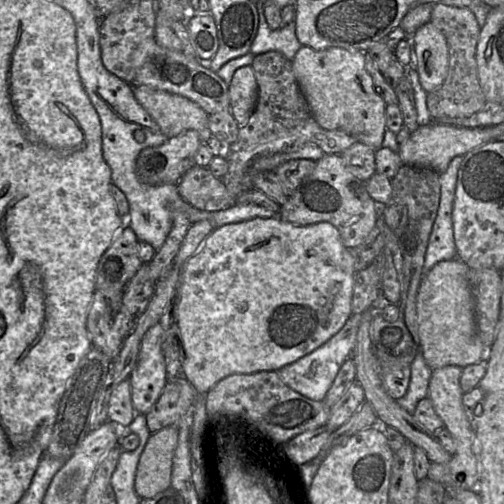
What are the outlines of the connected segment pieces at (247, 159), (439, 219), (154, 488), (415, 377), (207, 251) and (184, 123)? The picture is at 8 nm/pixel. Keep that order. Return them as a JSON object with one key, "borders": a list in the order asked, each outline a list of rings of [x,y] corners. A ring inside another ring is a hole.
{"borders":[[[[269,51],[254,56],[251,64],[258,86],[258,99],[247,123],[239,128],[238,138],[232,144],[224,147],[223,154],[228,163],[227,173],[222,182],[242,181],[250,172],[250,164],[256,157],[297,151],[306,144],[317,145],[325,154],[341,154],[357,142],[356,138],[342,130],[325,130],[313,117],[309,105],[300,90],[293,72],[292,61],[277,51]]],[[[454,157],[449,163],[447,170],[439,174],[440,202],[425,253],[422,269],[423,275],[436,263],[443,260],[452,260],[457,257],[453,235],[452,210],[458,170],[463,157]]],[[[167,426],[150,435],[140,456],[135,477],[135,491],[140,499],[153,498],[171,487],[177,443],[176,426]]],[[[421,350],[416,354],[411,365],[411,376],[406,394],[396,399],[397,403],[409,413],[413,413],[418,402],[428,396],[432,370],[423,357]]],[[[253,218],[215,228],[205,239],[200,249],[185,263],[176,290],[172,310],[176,320],[179,341],[183,349],[182,373],[197,394],[206,395],[220,380],[233,374],[252,374],[260,371],[279,371],[298,359],[310,354],[345,325],[352,313],[352,296],[356,271],[351,251],[346,248],[336,227],[329,222],[300,226],[272,218]]],[[[147,86],[133,87],[133,93],[168,139],[187,130],[196,130],[203,138],[211,135],[208,132],[209,115],[188,98]]]]}

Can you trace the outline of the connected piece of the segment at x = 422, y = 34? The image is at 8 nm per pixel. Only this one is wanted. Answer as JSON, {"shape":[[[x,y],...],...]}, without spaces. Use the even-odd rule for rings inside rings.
{"shape":[[[431,22],[412,35],[415,68],[422,88],[432,92],[440,87],[448,73],[449,51],[444,35]]]}

